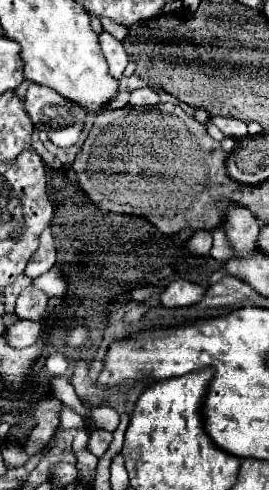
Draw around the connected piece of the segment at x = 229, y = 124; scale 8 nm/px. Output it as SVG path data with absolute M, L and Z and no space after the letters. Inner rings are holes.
M212 117L212 123L226 135L232 139L240 139L240 137L248 137L248 125L240 119L232 119L232 117Z

